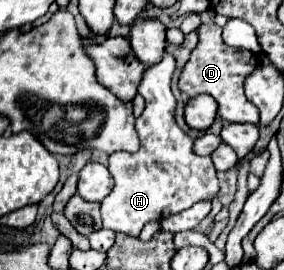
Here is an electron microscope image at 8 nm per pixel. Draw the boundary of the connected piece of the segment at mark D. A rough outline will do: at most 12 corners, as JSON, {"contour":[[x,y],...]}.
{"contour":[[202,24],[180,76],[190,98],[210,94],[224,122],[258,124],[244,82],[258,56]]}

